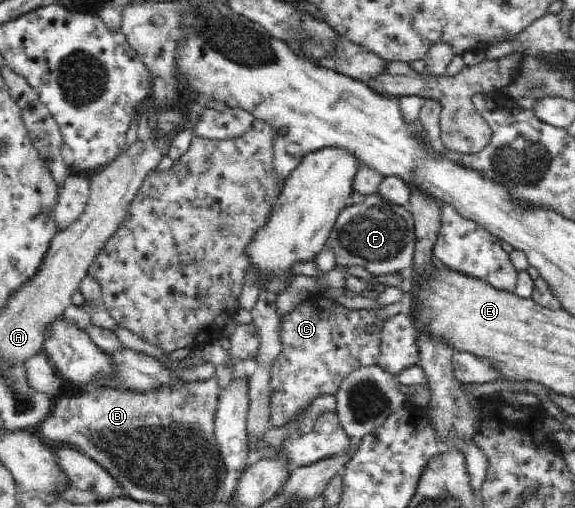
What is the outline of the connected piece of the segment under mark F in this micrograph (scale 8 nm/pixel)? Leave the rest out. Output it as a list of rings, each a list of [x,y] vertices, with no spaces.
[[[369,192],[361,203],[346,206],[338,216],[331,231],[329,245],[332,246],[336,257],[336,266],[350,265],[364,266],[372,275],[382,275],[400,272],[403,268],[414,266],[414,251],[416,250],[416,236],[411,213],[400,204],[391,202],[384,194]]]

